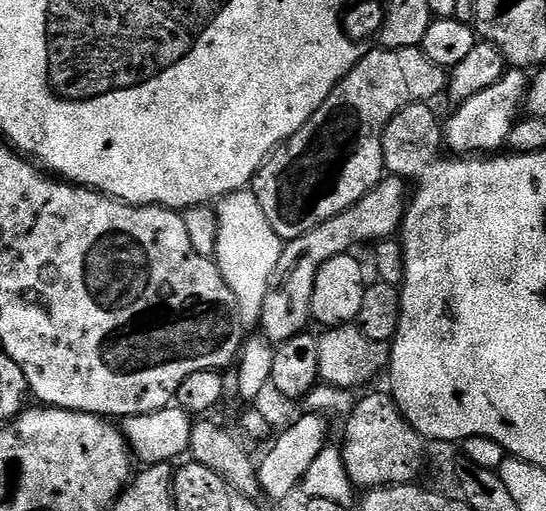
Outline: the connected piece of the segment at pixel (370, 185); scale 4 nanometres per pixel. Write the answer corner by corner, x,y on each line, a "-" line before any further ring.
384,48
364,51
363,56
335,84
335,89
321,102
321,106
308,122
287,141
285,148
295,156
283,156
280,160
268,159
259,169
253,181
253,191
257,202
261,202
261,210
265,210
265,218
269,218
269,226
277,230
284,242
301,238
301,234
309,234
317,226
332,220
337,214
349,210
365,194
369,194
384,179
385,165
383,162
383,132
389,122
401,110
411,104
427,104
434,96
443,96
449,79
448,69
429,62
418,48

